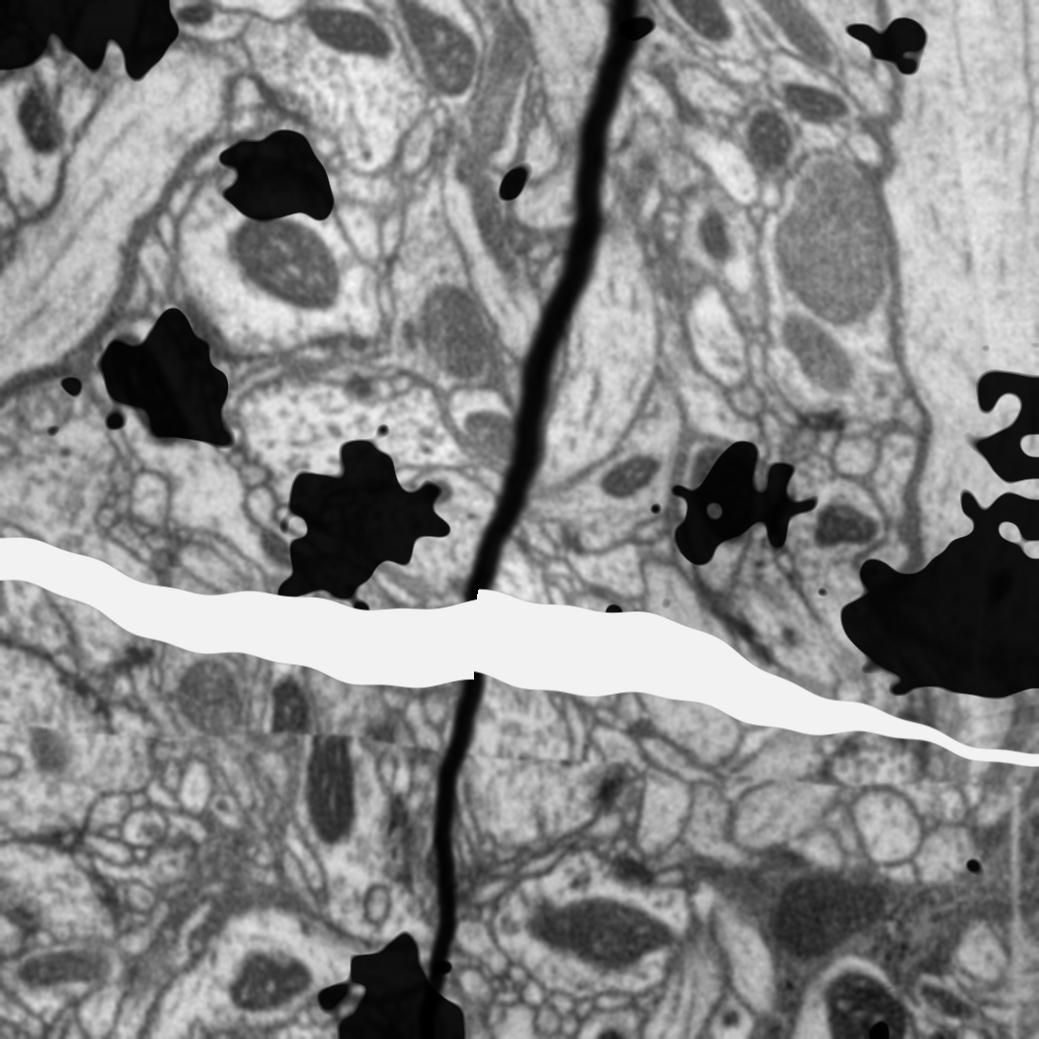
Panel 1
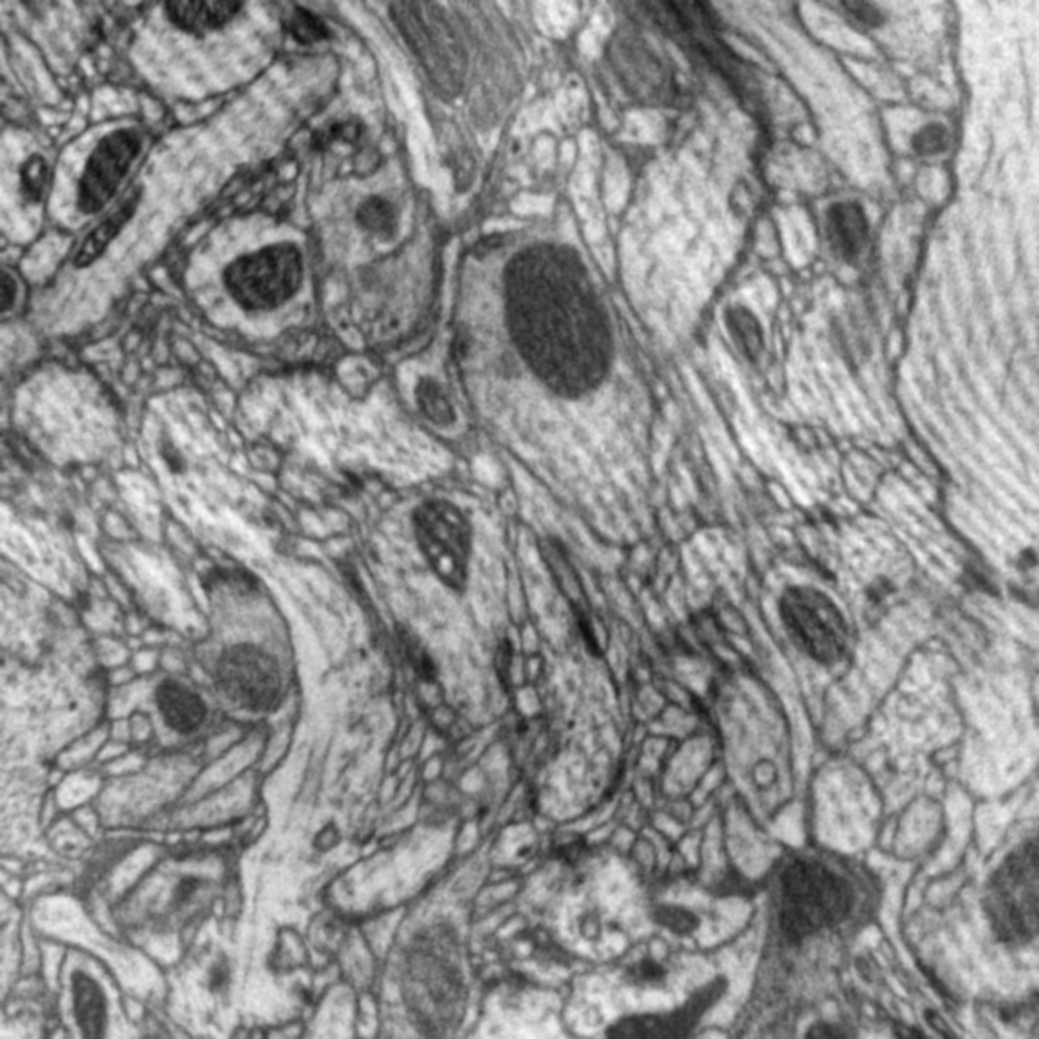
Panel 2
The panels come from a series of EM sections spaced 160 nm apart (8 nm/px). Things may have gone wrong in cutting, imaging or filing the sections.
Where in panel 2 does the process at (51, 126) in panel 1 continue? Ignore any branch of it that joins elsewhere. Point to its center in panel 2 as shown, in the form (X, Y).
(18, 209)

